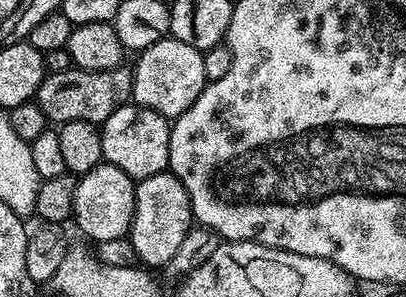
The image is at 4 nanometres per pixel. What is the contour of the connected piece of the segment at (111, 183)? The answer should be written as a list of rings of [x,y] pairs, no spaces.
[[[102,162],[94,169],[90,169],[90,173],[77,178],[72,219],[86,238],[93,239],[93,244],[122,239],[132,228],[135,200],[136,183],[132,178],[122,173],[122,169]]]

